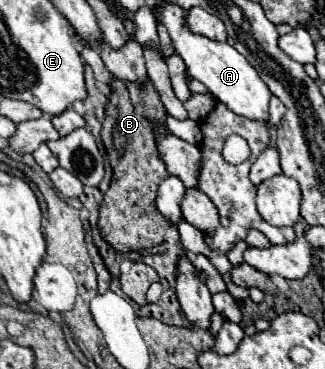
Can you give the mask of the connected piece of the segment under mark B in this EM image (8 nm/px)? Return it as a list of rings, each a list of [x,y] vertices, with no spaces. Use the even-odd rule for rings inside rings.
[[[113,79],[113,95],[105,113],[101,137],[113,169],[113,179],[99,211],[99,229],[103,239],[119,253],[149,249],[165,241],[177,243],[177,229],[155,209],[157,187],[169,175],[155,151],[151,135],[151,119],[165,125],[165,107],[155,87],[151,81],[139,89],[131,83],[119,83],[119,79]]]

